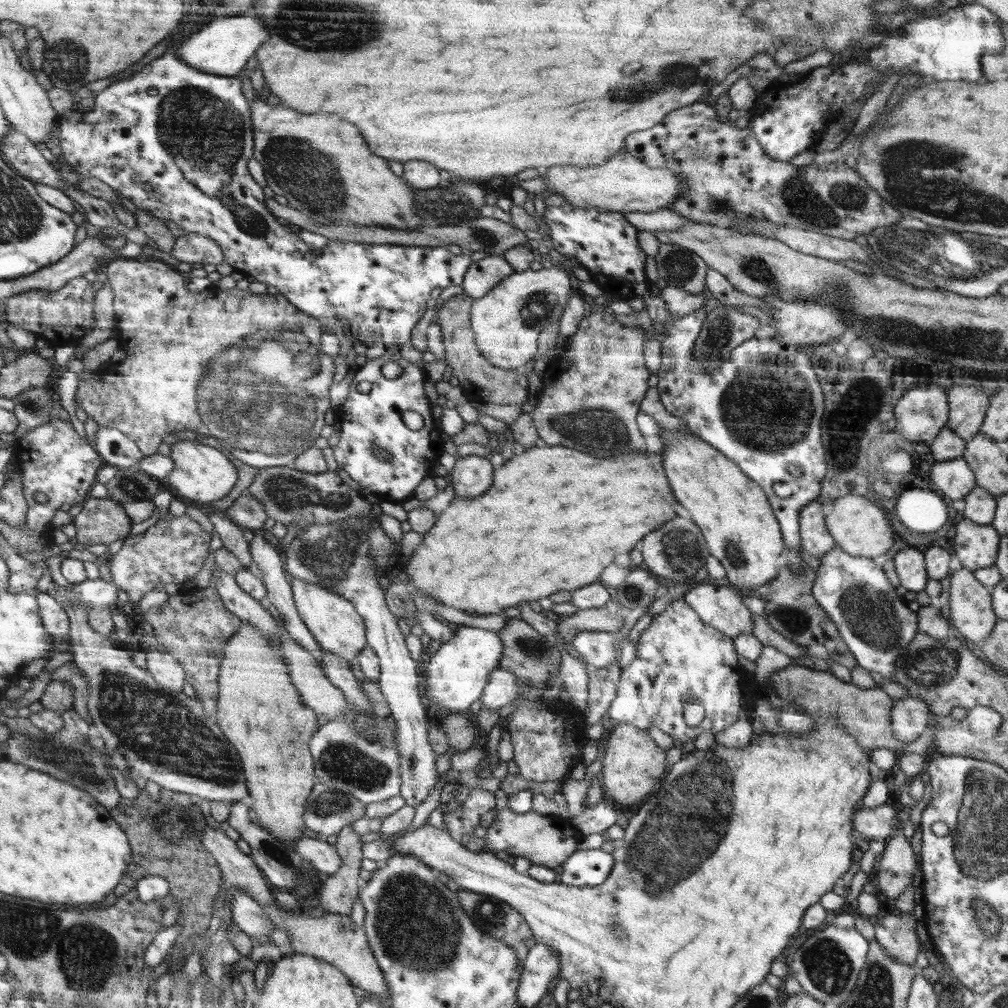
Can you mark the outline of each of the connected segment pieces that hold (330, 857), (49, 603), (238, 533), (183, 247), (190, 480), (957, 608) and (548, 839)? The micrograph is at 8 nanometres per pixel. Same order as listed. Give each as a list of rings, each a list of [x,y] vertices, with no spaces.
[[[303,836],[295,842],[295,851],[308,863],[312,864],[316,872],[335,874],[341,866],[341,859],[332,840]]]
[[[48,592],[36,594],[38,614],[44,628],[54,642],[69,640],[69,618],[67,612]]]
[[[220,511],[210,512],[207,515],[214,525],[214,531],[220,536],[223,547],[227,548],[244,568],[248,568],[253,558],[242,530]]]
[[[187,232],[180,235],[170,253],[180,262],[188,262],[193,266],[217,265],[224,262],[220,245],[200,233]]]
[[[171,442],[170,456],[174,462],[174,470],[168,475],[170,486],[176,488],[180,496],[185,496],[197,502],[211,502],[225,498],[233,490],[240,478],[240,470],[230,462],[228,454],[223,450],[204,446],[198,442]]]
[[[964,566],[950,576],[949,604],[952,624],[970,642],[980,644],[999,619],[994,612],[990,588],[978,582],[973,571]]]
[[[502,789],[495,791],[495,806],[498,809],[498,815],[494,818],[492,825],[486,829],[485,850],[491,853],[505,850],[512,856],[529,858],[533,863],[536,862],[537,865],[550,869],[564,865],[568,857],[572,856],[578,849],[574,832],[570,828],[570,820],[564,819],[564,824],[562,824],[562,817],[560,816],[558,820],[556,818],[552,820],[550,816],[535,811],[524,814],[514,812],[509,809],[508,797],[509,795]]]

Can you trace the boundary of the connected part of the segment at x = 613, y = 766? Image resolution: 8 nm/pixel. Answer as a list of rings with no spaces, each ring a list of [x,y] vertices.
[[[614,723],[606,735],[607,747],[602,760],[602,782],[604,790],[620,808],[642,800],[656,784],[656,780],[666,772],[664,750],[649,735],[647,729],[632,723]]]

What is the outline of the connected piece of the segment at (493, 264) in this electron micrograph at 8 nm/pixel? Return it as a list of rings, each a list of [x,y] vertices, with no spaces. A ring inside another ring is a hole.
[[[487,256],[469,268],[465,274],[465,283],[461,285],[464,293],[479,299],[515,272],[516,269],[504,256]]]

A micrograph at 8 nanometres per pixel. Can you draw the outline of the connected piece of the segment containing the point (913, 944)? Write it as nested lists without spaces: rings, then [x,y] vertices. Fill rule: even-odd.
[[[887,906],[886,913],[871,922],[876,927],[875,940],[885,953],[915,968],[920,944],[916,934],[918,922],[913,914],[902,913]]]

